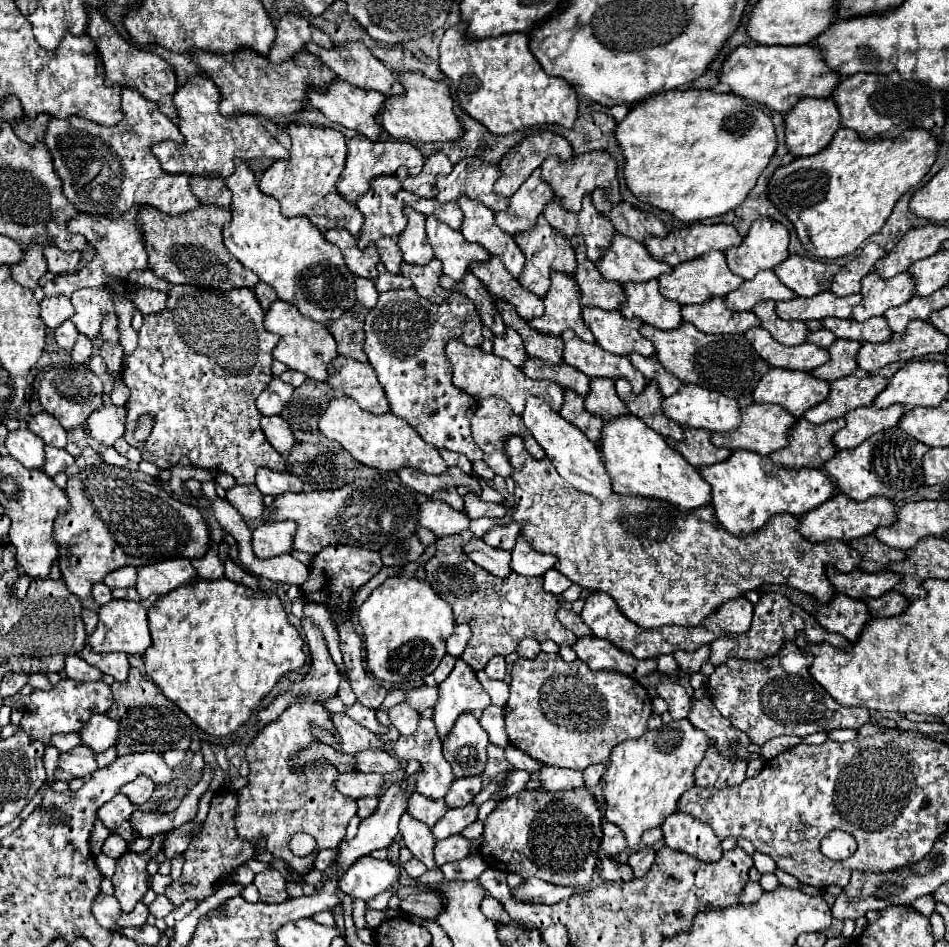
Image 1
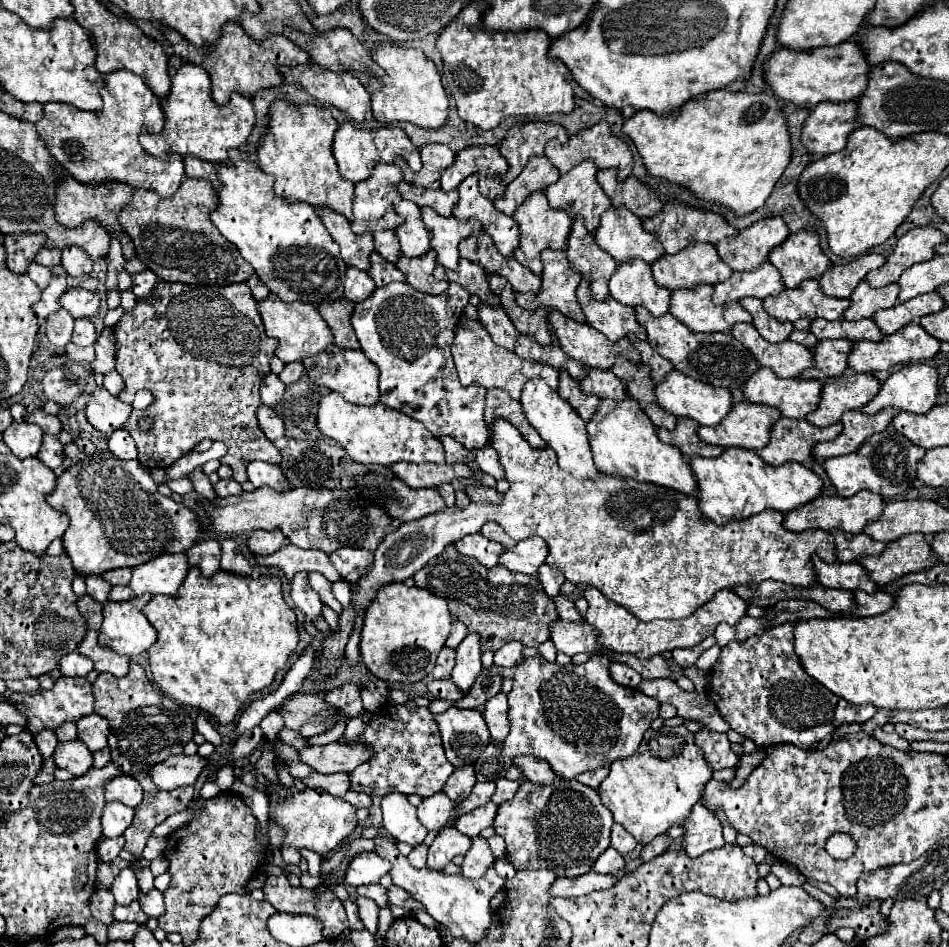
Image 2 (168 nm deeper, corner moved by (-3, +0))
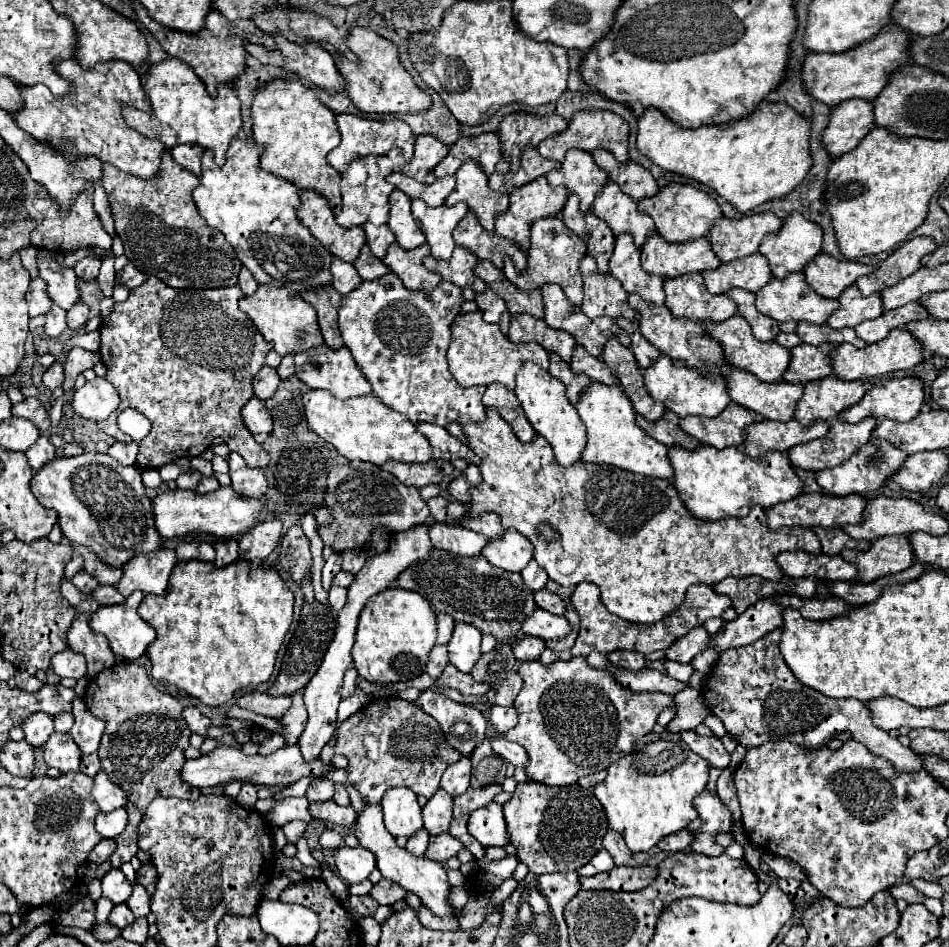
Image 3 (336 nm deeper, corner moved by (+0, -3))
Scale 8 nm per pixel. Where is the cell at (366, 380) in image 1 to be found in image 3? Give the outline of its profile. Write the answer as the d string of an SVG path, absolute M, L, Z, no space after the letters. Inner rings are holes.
M321 345L321 347L315 347L315 349L309 349L305 353L297 353L295 355L295 375L307 383L311 389L327 389L331 391L333 397L337 399L349 399L349 397L361 397L361 395L367 395L371 393L371 387L369 387L369 381L361 375L359 367L353 363L353 357L349 355L349 349L347 347L341 347L341 349L331 349L327 345Z

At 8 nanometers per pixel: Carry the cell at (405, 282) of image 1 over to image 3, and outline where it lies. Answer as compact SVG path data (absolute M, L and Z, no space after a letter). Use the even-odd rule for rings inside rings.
M363 245L363 247L361 247L361 253L359 253L359 257L355 259L353 265L355 265L357 273L361 275L361 279L367 279L367 281L369 281L369 279L383 277L383 275L389 271L387 265L369 251L369 245Z

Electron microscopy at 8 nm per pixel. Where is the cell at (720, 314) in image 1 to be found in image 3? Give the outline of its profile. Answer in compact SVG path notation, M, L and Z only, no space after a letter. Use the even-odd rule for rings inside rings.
M689 273L689 275L681 275L677 279L663 279L663 289L665 289L665 305L671 309L671 313L675 317L687 317L693 321L721 321L721 319L729 319L731 315L737 315L737 307L735 303L727 297L727 295L709 295L709 291L703 285L703 277L701 273Z

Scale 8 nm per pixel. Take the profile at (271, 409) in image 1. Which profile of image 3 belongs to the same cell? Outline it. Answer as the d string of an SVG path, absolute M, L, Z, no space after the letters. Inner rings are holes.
M263 365L261 371L255 375L255 383L253 383L255 397L259 397L259 399L263 399L263 401L269 399L269 397L277 391L279 383L281 383L281 379L279 379L277 371L275 371L273 367Z

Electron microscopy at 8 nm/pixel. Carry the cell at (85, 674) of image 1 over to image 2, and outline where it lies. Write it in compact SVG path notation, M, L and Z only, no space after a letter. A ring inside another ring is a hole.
M80 652L66 654L66 656L60 660L60 672L62 672L64 676L70 676L70 678L88 676L88 672L92 672L92 670L94 670L92 660L88 660L88 658L82 656Z

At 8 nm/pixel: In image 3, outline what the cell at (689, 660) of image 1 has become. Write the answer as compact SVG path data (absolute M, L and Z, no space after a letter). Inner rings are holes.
M695 627L693 631L677 639L677 643L673 643L669 649L665 649L665 657L671 661L689 663L697 653L705 651L707 645L709 645L709 633L703 627Z

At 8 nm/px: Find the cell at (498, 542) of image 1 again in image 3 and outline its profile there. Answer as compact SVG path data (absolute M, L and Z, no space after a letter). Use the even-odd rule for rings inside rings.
M481 513L477 517L467 517L467 519L461 521L461 525L467 527L467 529L471 529L471 531L477 531L477 533L487 535L489 539L497 539L497 537L503 535L501 521L493 513Z

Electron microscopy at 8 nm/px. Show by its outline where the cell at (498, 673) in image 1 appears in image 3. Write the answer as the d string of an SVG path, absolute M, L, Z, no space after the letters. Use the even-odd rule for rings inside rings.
M525 637L513 647L515 657L519 661L533 661L543 653L543 649L545 649L545 641L543 639L533 639L533 637Z

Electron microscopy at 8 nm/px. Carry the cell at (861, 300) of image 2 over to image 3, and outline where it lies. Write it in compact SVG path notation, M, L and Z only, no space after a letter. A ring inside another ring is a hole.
M857 285L847 287L841 293L839 309L829 315L827 325L833 329L843 329L843 327L855 327L863 321L877 319L883 313L881 305L881 295L873 293L869 297L863 297L857 289Z

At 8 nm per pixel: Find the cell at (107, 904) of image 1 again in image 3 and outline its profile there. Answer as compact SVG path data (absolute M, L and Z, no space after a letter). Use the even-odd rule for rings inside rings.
M89 897L79 899L75 905L71 905L67 911L63 911L59 915L59 921L63 925L89 929L95 923L95 903Z

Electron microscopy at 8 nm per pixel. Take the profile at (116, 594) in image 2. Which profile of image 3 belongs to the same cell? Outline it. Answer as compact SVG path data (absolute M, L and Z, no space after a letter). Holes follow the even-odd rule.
M99 585L93 593L91 593L99 605L115 605L115 603L125 603L125 597L119 595L119 591L115 587L105 587L105 585Z

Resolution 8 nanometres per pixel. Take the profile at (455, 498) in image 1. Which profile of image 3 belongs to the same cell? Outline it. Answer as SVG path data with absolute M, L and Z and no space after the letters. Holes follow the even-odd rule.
M437 495L437 497L429 499L429 501L427 501L427 505L429 505L429 509L431 509L433 519L437 519L437 521L445 521L445 513L447 513L447 501L445 501L441 495Z

